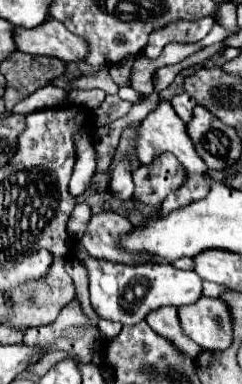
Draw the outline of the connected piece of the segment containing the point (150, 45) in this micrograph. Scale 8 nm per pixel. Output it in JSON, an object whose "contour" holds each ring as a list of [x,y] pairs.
{"contour":[[[205,16],[201,20],[177,20],[177,22],[171,22],[169,26],[153,30],[143,54],[147,58],[157,58],[161,54],[163,46],[169,44],[169,42],[185,42],[185,44],[187,42],[199,42],[209,34],[213,24],[215,24],[215,20],[211,16]]]}

